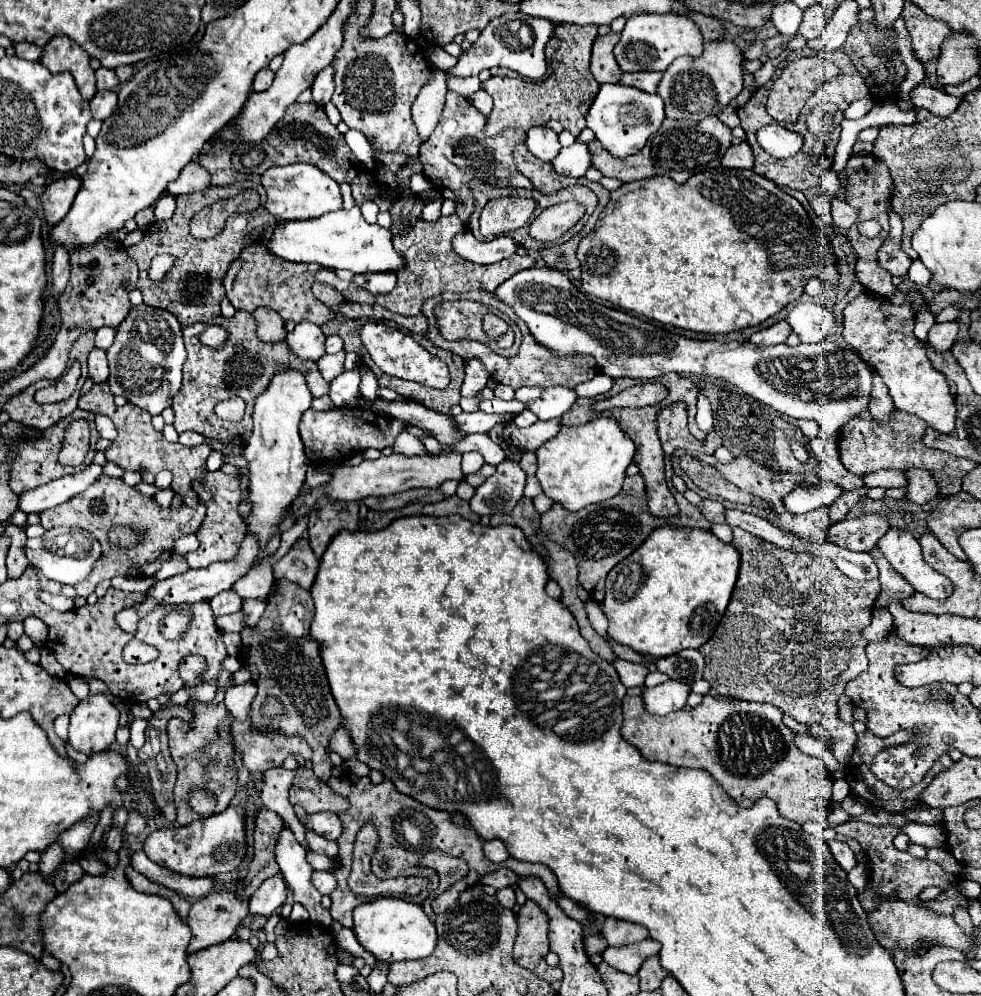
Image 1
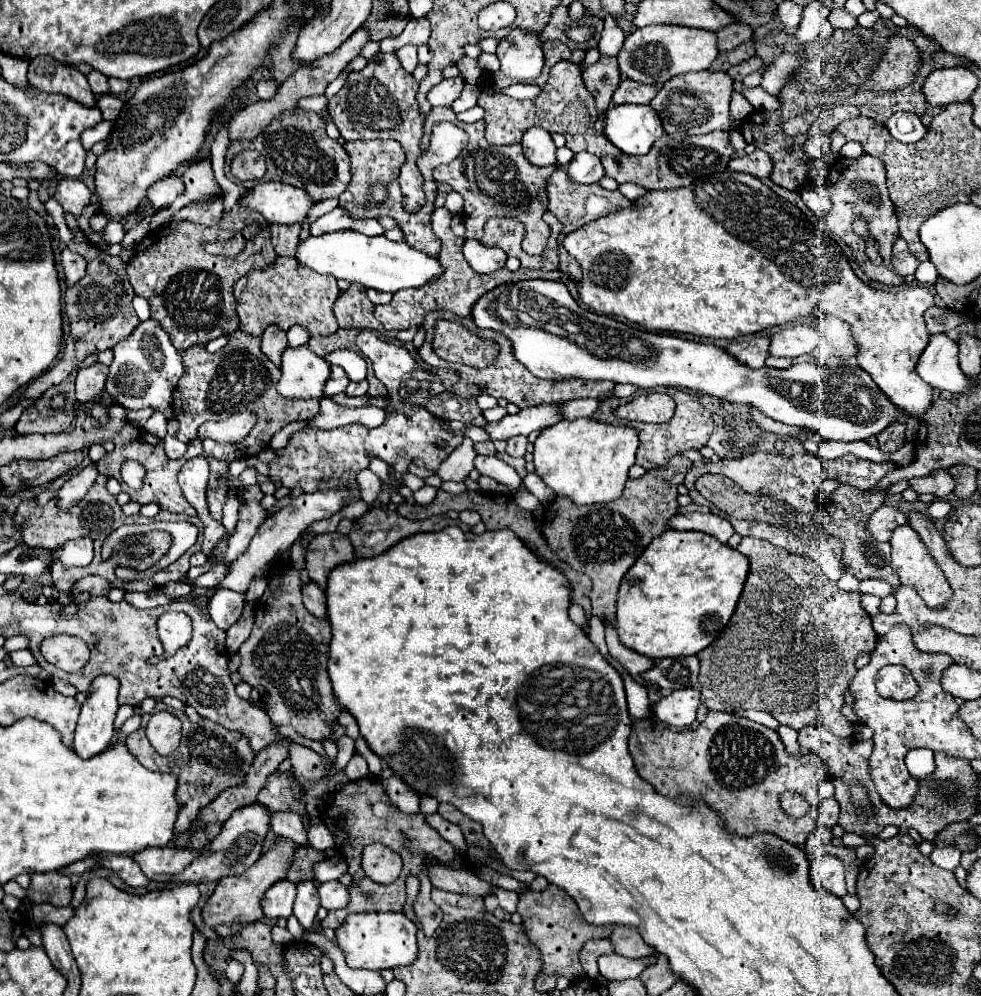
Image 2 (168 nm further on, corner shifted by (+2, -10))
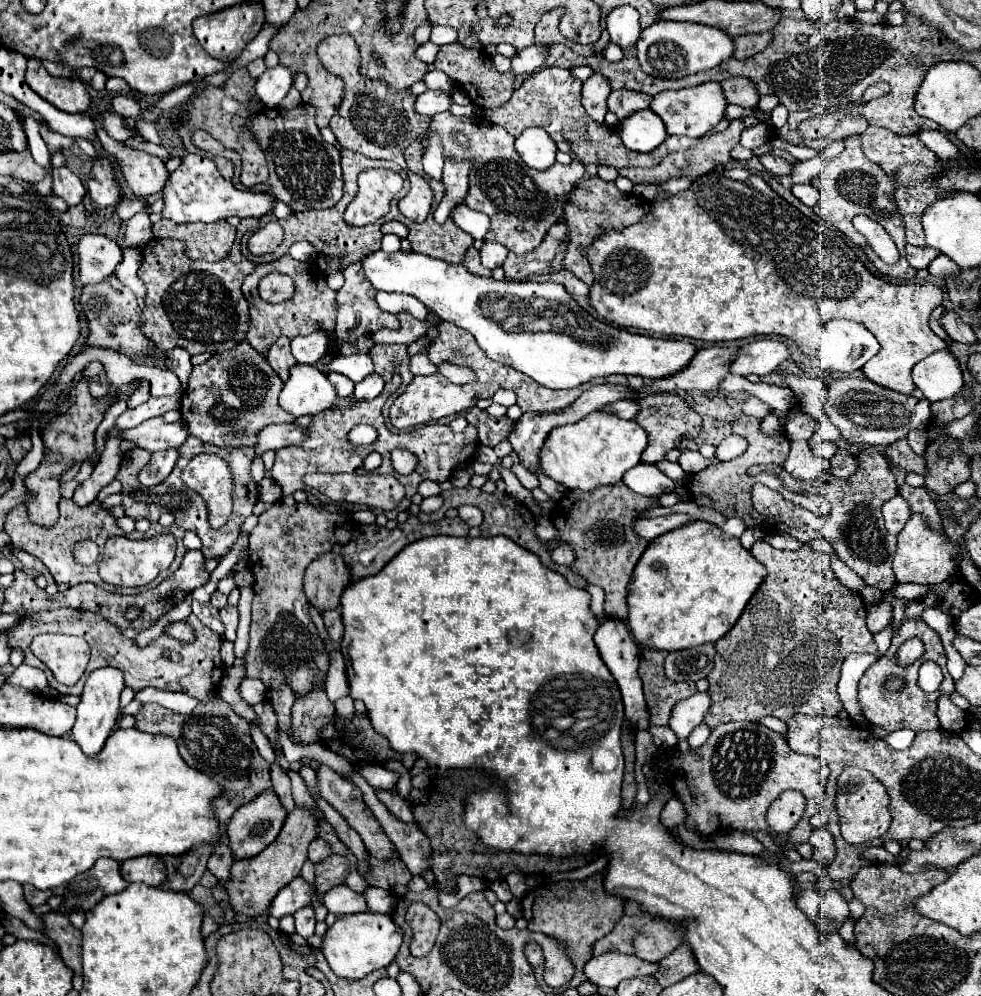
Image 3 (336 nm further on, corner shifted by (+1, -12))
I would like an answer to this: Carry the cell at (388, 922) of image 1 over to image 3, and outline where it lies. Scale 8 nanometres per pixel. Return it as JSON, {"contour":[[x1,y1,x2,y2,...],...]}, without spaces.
{"contour":[[364,912,340,916,332,926,328,926,326,934,322,936,322,954,336,976,346,980,360,980,370,972,386,968,390,962,394,962,400,944,402,932,394,924,392,916]]}

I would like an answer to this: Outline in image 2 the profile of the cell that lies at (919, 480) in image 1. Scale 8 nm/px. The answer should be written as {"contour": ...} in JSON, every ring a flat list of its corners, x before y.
{"contour":[[937,470,923,478,911,478,909,486,917,494,933,494,935,498,945,498,947,494,951,494,955,482,947,470]]}

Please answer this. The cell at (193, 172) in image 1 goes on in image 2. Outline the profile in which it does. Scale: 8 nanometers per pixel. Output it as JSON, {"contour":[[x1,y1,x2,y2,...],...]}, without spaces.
{"contour":[[167,176,159,182,155,182,155,186,151,186,151,190,147,190,147,206,153,206,153,208,165,208,169,206,177,196,181,196,185,190,183,186,183,178,179,176]]}

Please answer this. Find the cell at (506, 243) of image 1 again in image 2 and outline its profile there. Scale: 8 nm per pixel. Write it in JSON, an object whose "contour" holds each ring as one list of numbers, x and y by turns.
{"contour":[[465,240,463,256,469,266,479,274,491,274,505,266,507,254,499,248,487,248,479,240]]}

